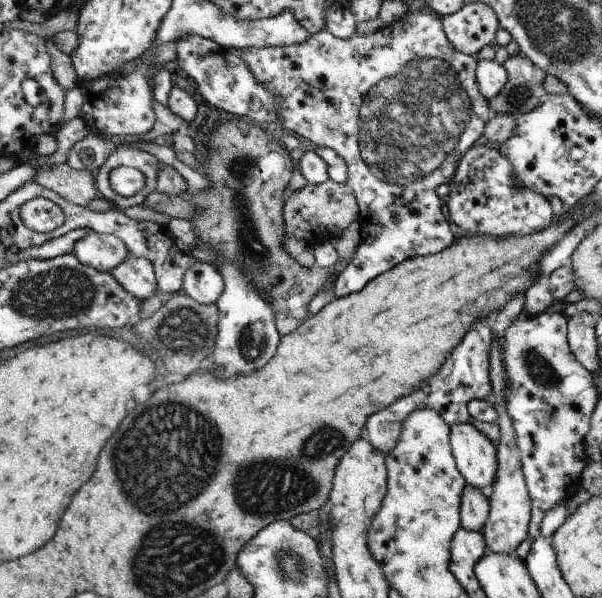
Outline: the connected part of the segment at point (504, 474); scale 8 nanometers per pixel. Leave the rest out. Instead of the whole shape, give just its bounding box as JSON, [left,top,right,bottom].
[481,342,532,554]

